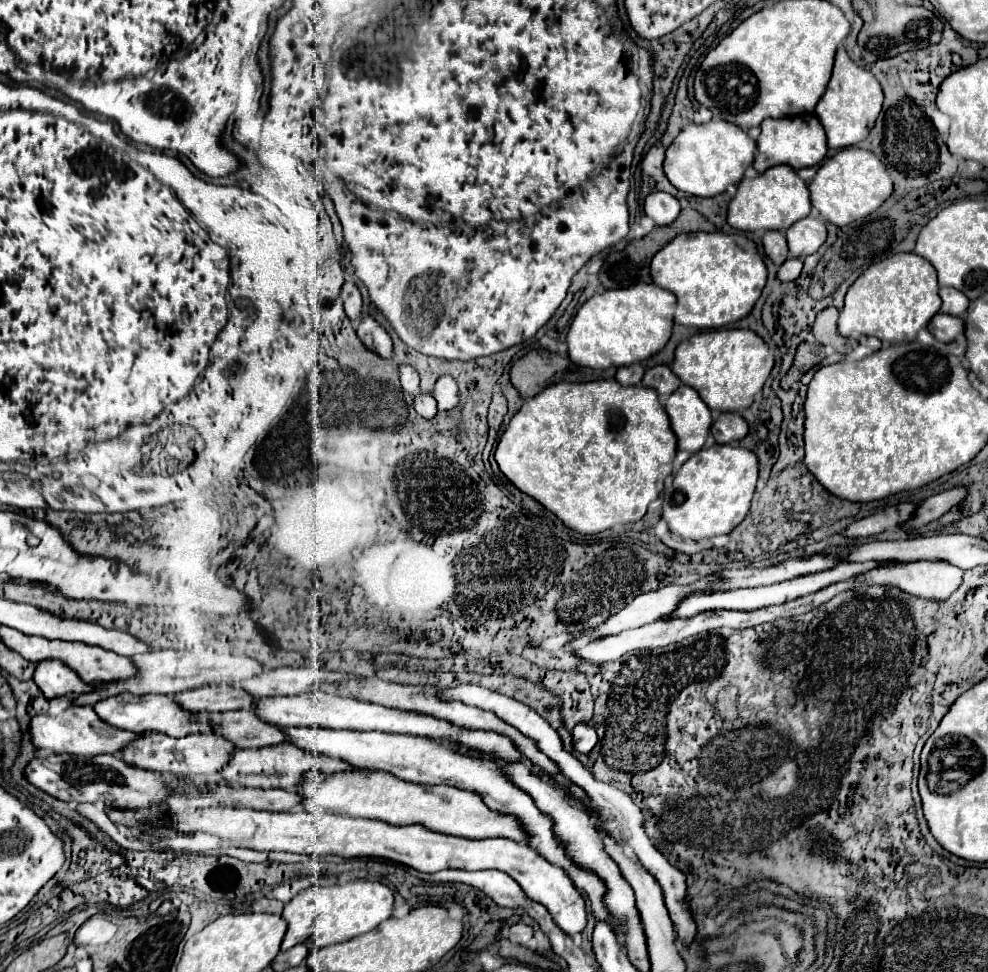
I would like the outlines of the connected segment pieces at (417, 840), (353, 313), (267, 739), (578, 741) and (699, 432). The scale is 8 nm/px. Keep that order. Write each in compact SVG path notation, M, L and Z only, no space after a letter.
M206 808L198 814L188 814L188 812L174 812L170 818L172 826L182 830L182 832L206 832L214 834L218 838L230 840L238 846L260 850L260 852L294 852L294 854L314 854L314 856L326 856L326 854L336 854L342 858L384 858L390 862L398 862L404 866L410 866L418 872L440 872L448 868L456 870L492 870L500 868L500 872L508 872L512 880L520 884L524 894L530 900L536 900L544 904L544 908L550 912L552 920L566 932L566 934L576 934L582 932L586 926L586 908L584 908L584 898L578 894L574 888L572 880L568 874L560 868L550 864L546 858L542 858L532 846L520 844L516 840L508 838L488 838L488 840L468 840L468 838L458 838L458 836L446 836L438 832L424 830L422 826L390 826L380 820L366 820L366 818L346 818L340 814L312 814L312 812L256 812L256 810L234 810L234 808Z
M346 282L342 286L342 300L344 300L344 312L348 314L350 320L360 320L362 318L362 298L358 288L352 282Z
M234 710L234 712L198 712L194 714L196 720L204 722L216 722L218 730L216 734L226 736L240 748L264 748L270 744L284 744L284 732L280 732L280 726L268 724L260 720L254 712Z
M576 724L576 728L572 730L572 736L574 736L574 748L582 754L588 754L598 740L598 734L592 728L592 724Z
M682 384L666 400L666 412L670 416L672 430L678 438L678 448L688 450L692 454L698 452L704 446L712 424L712 414L698 396L698 392Z

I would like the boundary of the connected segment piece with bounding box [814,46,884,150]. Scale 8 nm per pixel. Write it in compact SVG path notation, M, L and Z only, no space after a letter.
M840 46L836 50L836 62L834 72L828 82L828 88L824 96L816 104L816 116L820 118L826 136L828 136L828 148L848 148L858 142L862 142L870 130L876 124L876 118L880 116L880 108L884 102L884 92L880 88L880 82L862 66L854 64L846 50Z

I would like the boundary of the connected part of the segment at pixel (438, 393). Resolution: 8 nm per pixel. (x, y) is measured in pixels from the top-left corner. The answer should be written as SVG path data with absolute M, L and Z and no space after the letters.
M440 376L440 380L434 386L434 398L438 402L440 412L450 412L460 406L460 396L458 396L458 386L452 376Z

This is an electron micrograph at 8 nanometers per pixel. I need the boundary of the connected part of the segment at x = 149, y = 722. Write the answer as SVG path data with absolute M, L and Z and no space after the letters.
M122 692L120 696L110 696L106 700L100 700L98 704L94 704L96 714L106 722L112 724L114 728L118 728L116 724L126 724L124 728L136 734L142 732L164 732L166 736L190 736L190 734L214 734L212 732L212 724L192 724L192 720L188 720L188 716L192 712L188 712L186 708L180 708L180 704L176 704L170 696L164 694L130 694L130 692Z

